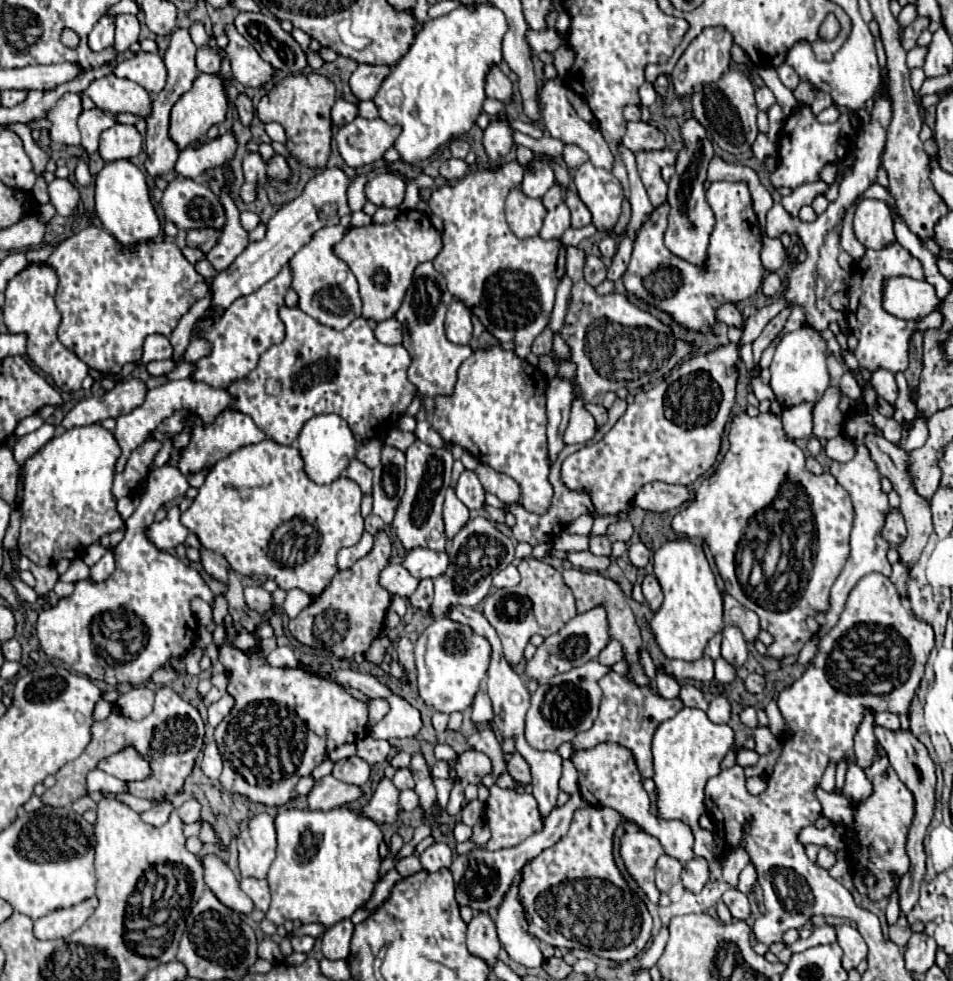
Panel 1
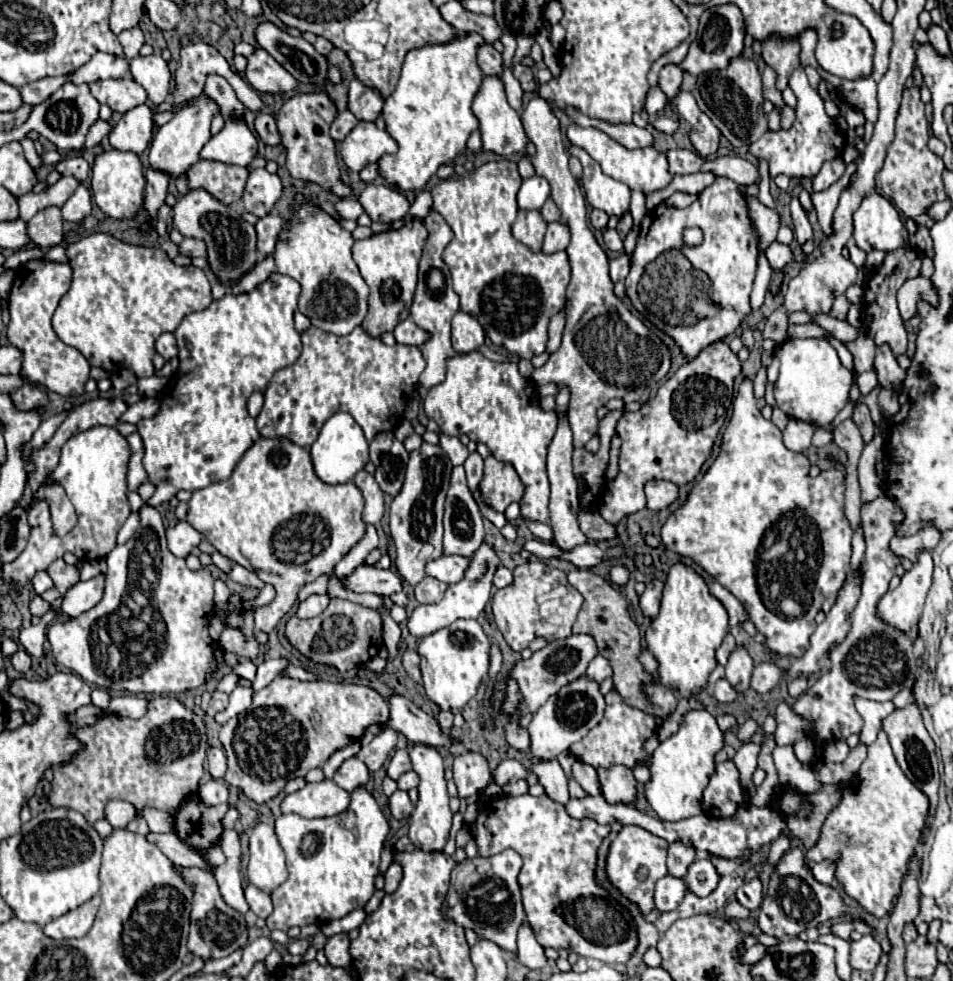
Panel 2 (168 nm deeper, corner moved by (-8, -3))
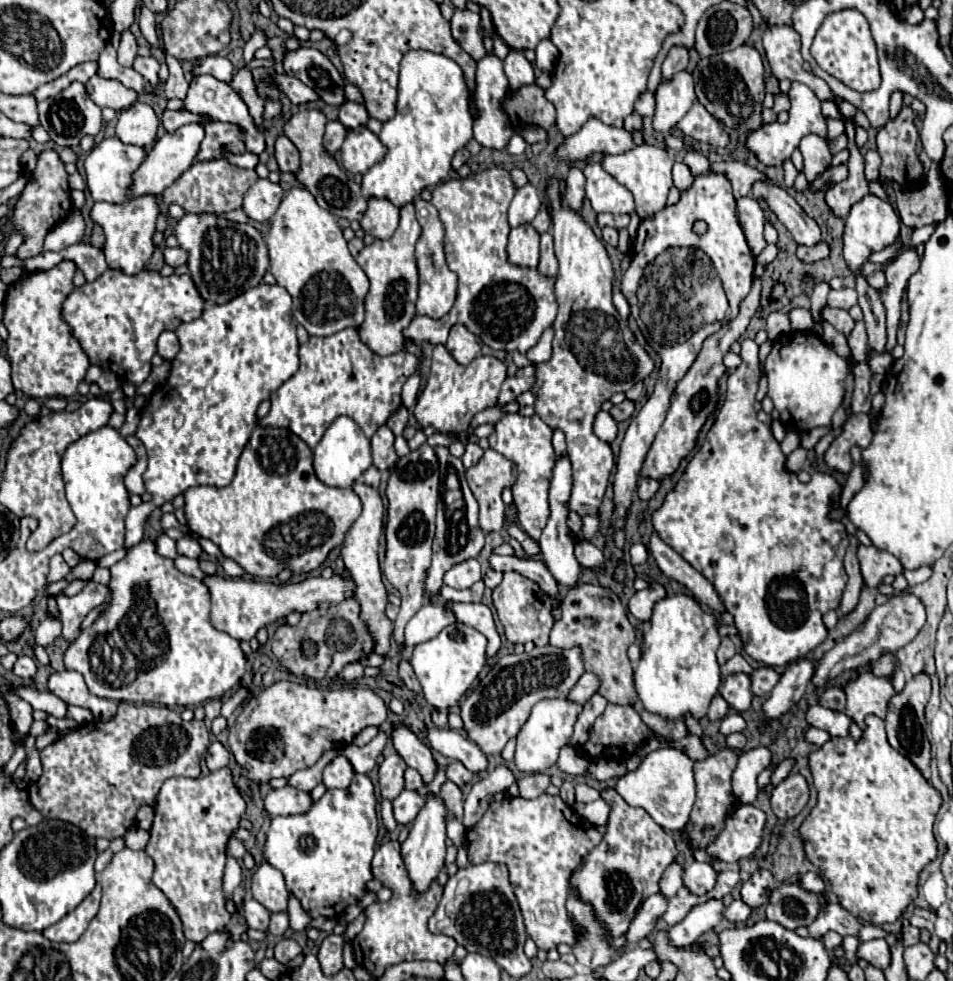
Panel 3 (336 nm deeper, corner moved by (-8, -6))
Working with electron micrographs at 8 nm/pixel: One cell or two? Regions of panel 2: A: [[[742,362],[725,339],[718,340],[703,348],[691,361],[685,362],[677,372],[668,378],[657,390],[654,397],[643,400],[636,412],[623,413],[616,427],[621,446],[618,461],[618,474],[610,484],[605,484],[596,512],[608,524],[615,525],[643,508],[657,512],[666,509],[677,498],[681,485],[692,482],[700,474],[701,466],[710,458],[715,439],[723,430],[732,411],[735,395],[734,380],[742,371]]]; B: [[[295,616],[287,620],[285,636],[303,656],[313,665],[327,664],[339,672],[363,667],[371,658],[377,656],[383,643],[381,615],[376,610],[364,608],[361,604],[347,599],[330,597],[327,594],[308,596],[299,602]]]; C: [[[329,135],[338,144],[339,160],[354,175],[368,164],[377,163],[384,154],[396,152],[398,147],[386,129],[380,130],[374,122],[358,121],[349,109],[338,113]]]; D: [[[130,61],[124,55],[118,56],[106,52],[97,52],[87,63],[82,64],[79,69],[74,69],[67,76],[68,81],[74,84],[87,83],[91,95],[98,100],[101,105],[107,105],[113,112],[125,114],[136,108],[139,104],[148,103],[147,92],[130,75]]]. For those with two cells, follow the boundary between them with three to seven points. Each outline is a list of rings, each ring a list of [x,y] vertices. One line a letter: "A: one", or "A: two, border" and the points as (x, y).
A: two, border (678, 486), (673, 481), (664, 479), (647, 481), (643, 486), (646, 506)
B: two, border (330, 597), (326, 606), (318, 614), (307, 618), (295, 615)
C: two, border (358, 121), (347, 133), (338, 145)
D: two, border (129, 74), (117, 78), (97, 79), (88, 84)

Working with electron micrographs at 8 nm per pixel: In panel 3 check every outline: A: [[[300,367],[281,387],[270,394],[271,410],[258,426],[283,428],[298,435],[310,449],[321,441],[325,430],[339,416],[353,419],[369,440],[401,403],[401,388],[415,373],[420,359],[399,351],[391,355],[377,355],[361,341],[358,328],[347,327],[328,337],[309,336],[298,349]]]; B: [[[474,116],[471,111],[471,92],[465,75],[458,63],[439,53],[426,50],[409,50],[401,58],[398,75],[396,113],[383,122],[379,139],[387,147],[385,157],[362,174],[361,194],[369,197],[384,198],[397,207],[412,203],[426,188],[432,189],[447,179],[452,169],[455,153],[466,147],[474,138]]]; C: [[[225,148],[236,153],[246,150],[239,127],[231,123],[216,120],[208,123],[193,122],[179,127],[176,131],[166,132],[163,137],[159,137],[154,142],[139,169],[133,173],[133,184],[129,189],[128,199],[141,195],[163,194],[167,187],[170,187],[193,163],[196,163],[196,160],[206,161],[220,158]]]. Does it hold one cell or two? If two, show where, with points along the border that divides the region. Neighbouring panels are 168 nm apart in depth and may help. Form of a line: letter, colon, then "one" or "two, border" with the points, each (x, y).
A: one
B: one
C: two, border (202, 123), (204, 137), (200, 142), (196, 155), (197, 159)

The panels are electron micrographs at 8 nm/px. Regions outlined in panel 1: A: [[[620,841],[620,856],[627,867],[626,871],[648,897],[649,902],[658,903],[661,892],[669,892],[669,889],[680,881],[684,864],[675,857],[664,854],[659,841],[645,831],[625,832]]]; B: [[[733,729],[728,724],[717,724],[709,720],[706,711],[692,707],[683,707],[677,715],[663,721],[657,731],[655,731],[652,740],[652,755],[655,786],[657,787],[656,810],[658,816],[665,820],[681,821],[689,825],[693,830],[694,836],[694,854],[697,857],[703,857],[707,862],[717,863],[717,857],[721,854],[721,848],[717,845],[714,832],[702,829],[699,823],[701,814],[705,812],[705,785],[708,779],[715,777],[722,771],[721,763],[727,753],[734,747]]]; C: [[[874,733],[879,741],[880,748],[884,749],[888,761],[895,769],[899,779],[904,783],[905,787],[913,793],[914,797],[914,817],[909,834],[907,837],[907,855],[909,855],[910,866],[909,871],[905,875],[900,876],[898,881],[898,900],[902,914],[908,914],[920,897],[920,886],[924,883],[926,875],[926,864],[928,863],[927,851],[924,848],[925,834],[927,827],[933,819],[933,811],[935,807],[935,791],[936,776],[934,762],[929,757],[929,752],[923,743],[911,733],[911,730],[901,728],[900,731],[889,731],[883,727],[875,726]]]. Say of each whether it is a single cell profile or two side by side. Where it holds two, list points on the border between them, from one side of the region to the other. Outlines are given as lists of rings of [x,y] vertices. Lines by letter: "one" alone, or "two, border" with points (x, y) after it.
A: two, border (663, 853), (655, 863), (654, 879), (656, 888), (660, 892)
B: one
C: one

